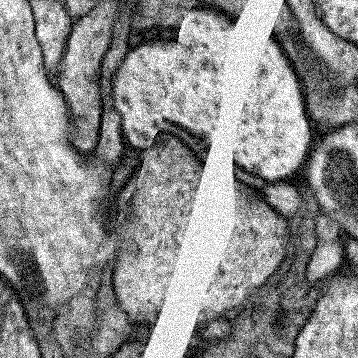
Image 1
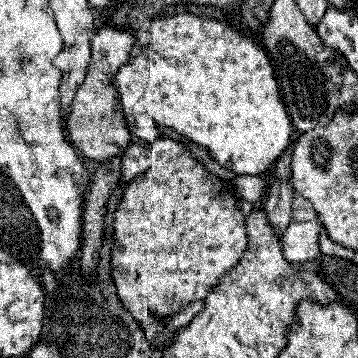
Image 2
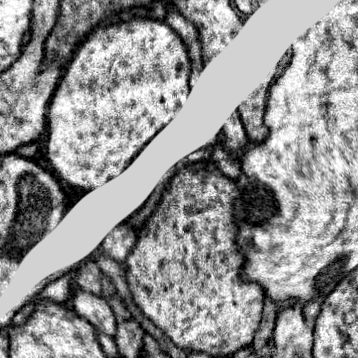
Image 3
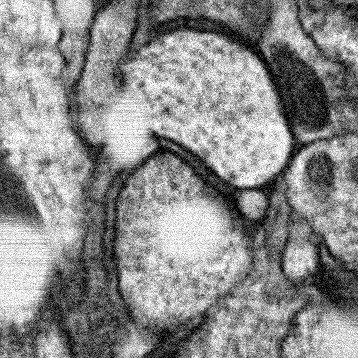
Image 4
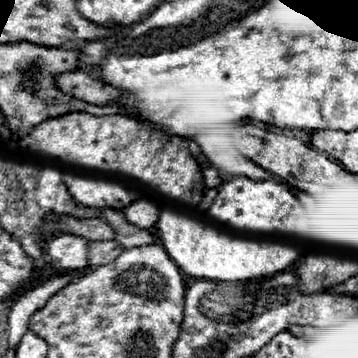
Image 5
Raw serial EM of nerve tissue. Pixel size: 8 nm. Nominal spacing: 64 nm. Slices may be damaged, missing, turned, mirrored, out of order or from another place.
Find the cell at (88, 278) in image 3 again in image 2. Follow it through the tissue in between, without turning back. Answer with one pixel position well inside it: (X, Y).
(303, 210)

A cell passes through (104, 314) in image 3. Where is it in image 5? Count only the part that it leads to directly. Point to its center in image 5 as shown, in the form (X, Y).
(68, 253)

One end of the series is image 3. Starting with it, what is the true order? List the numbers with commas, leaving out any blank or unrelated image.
3, 1, 5, 4, 2

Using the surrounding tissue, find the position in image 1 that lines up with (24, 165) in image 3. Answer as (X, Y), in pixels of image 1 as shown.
(336, 142)

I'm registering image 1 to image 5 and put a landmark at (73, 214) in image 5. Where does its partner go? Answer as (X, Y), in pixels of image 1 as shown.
(290, 262)

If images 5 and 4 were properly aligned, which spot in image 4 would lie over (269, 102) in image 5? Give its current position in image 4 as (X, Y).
(59, 114)

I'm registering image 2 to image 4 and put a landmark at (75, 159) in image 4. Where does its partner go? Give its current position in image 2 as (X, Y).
(74, 172)

